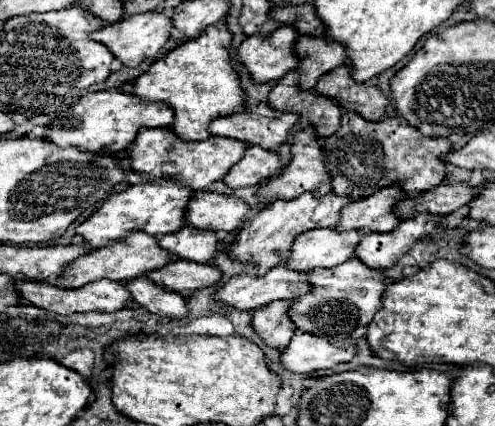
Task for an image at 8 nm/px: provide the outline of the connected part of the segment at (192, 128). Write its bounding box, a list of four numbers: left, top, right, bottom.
[132,21,244,141]

